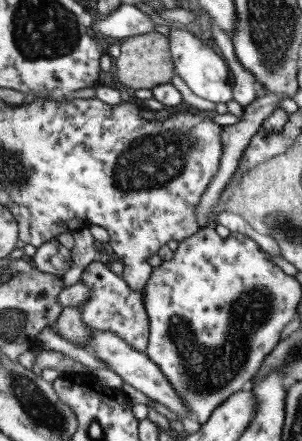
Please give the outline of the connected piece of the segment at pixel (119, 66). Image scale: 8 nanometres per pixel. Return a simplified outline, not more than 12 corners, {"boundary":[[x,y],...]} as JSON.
{"boundary":[[152,31],[121,41],[121,88],[171,82],[169,40]]}

